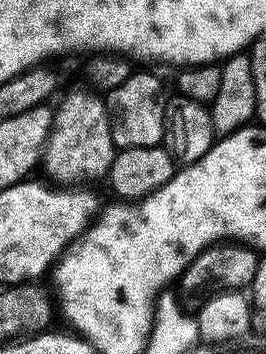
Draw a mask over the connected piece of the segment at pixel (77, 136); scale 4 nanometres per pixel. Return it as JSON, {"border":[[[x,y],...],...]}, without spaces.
{"border":[[[94,92],[71,93],[63,101],[59,113],[54,114],[51,133],[43,148],[41,169],[52,177],[59,187],[83,187],[86,181],[99,181],[108,176],[117,152],[111,138],[111,124],[102,96]]]}

